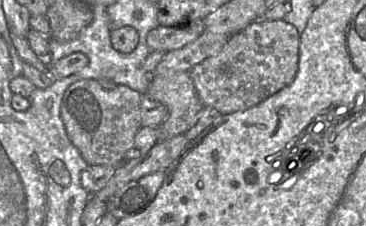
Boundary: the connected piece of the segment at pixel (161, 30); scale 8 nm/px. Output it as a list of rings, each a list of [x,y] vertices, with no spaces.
[[[202,19],[178,27],[159,25],[148,33],[148,48],[150,51],[163,52],[181,49],[194,42],[204,31],[205,24]]]

